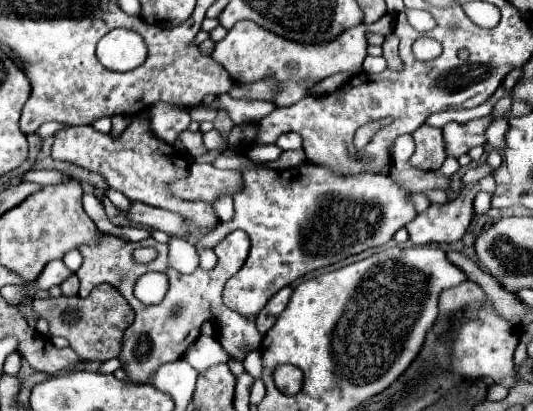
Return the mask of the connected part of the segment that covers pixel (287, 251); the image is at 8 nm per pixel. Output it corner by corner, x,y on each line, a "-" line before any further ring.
223,151
213,161
213,167
223,169
239,169
243,171
243,191
233,197
235,201
235,217
231,223
221,223
219,227
209,231
203,239
195,243
195,249
213,249
232,229
243,229
251,239
251,251
245,261
245,267
237,275
233,275
223,291
223,301
243,317
255,321
259,311
267,305
267,301
281,289
301,279
303,275
339,263
351,255
357,255
369,247
385,245
401,227
405,227
417,213
413,205
407,201
407,193
395,185
389,175
373,175
361,173
355,177
339,177
329,169
319,165
303,163
295,169
273,171
273,169
257,169
237,151

